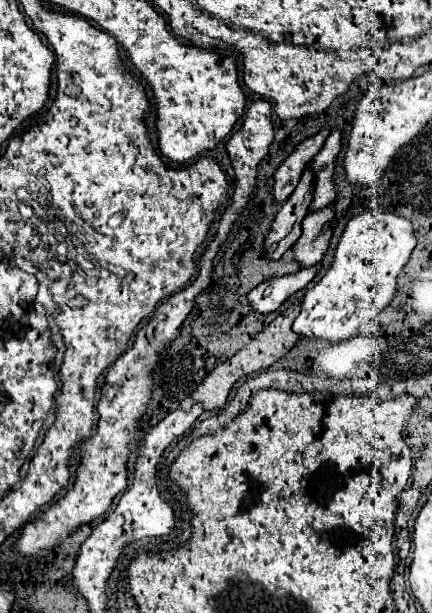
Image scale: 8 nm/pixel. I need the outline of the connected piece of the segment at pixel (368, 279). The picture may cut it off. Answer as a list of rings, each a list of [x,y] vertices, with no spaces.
[[[360,213],[346,223],[336,245],[332,265],[326,275],[306,291],[300,315],[294,321],[294,333],[308,339],[326,339],[338,343],[358,333],[366,317],[384,311],[396,295],[396,277],[408,263],[416,237],[412,223],[394,213]]]

